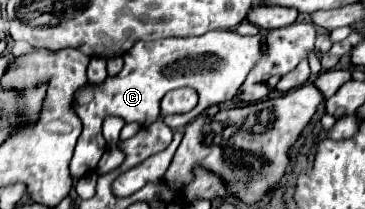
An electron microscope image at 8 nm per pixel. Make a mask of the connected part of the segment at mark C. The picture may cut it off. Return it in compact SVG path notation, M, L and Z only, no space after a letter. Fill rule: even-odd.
M215 30L203 36L193 38L163 38L153 42L137 42L133 50L123 54L123 70L115 78L107 78L103 86L87 84L75 94L75 110L83 122L83 134L75 146L75 154L71 158L71 176L79 180L87 172L97 168L97 162L106 150L106 141L102 135L102 123L105 116L119 116L127 124L139 122L143 128L153 124L161 116L161 98L175 88L195 88L199 92L199 104L187 114L181 116L165 116L163 122L171 128L183 128L193 118L197 118L203 110L213 104L223 104L231 100L241 88L247 72L261 58L261 48L265 38L257 36L241 36L235 30Z

